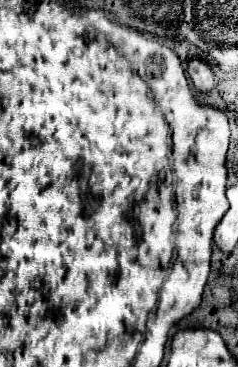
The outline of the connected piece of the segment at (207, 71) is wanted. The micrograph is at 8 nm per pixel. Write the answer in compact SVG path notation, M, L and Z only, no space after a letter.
M200 59L189 61L187 73L196 90L200 92L209 92L215 87L213 70L208 62Z

